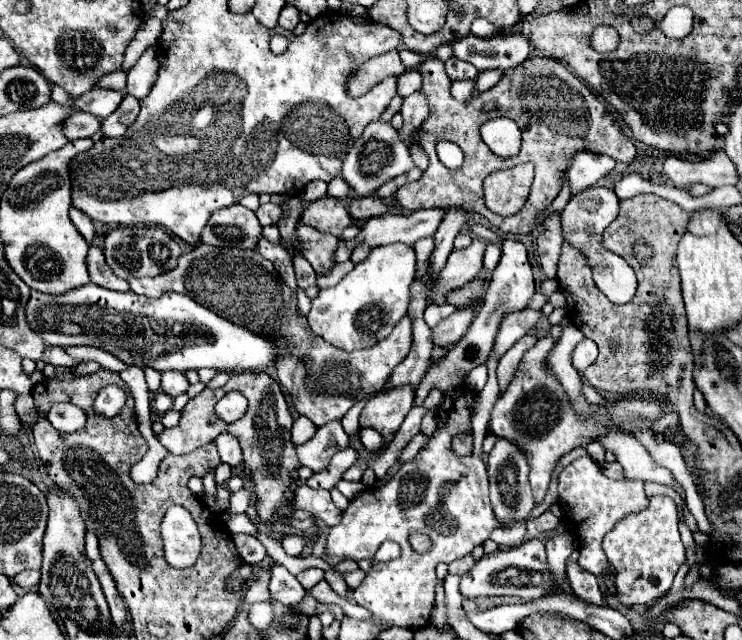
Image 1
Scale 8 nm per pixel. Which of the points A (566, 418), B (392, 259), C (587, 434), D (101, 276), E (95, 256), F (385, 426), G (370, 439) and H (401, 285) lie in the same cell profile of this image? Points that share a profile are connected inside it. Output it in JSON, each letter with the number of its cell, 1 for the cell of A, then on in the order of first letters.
{"A":1,"B":2,"C":1,"D":3,"E":3,"F":4,"G":5,"H":2}

